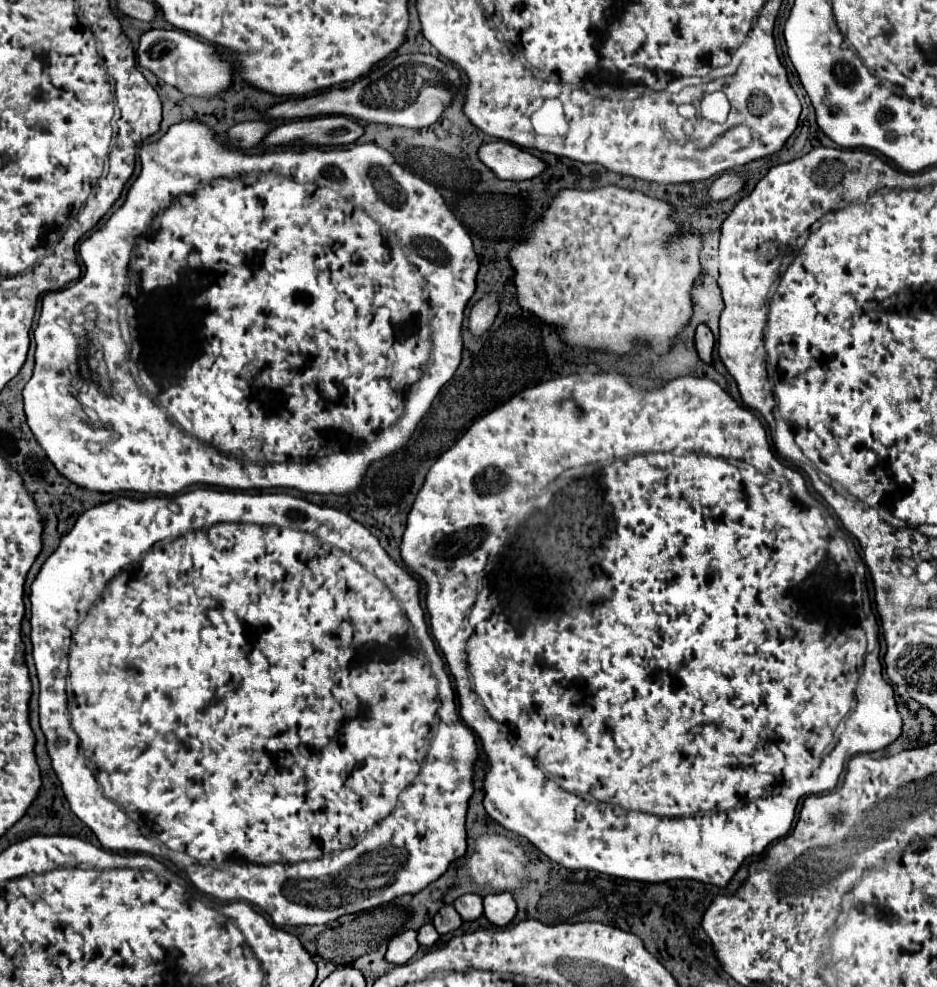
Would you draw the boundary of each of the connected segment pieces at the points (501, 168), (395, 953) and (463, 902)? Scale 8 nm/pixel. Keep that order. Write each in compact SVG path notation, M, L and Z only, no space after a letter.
M507 141L487 143L479 149L479 159L499 177L511 181L533 179L539 173L547 171L547 163L529 151L523 151L517 145Z
M403 931L399 935L395 935L391 941L389 941L389 949L387 949L387 955L385 959L389 963L395 963L395 965L403 965L407 963L419 949L419 943L417 943L417 931Z
M475 893L461 895L453 905L459 911L463 921L475 921L483 915L483 897L481 895L475 895Z

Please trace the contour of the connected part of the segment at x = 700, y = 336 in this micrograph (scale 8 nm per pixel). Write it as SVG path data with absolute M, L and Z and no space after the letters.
M699 325L695 331L695 347L697 347L699 357L705 363L711 363L713 359L713 345L715 345L715 339L713 339L711 329L707 325Z

